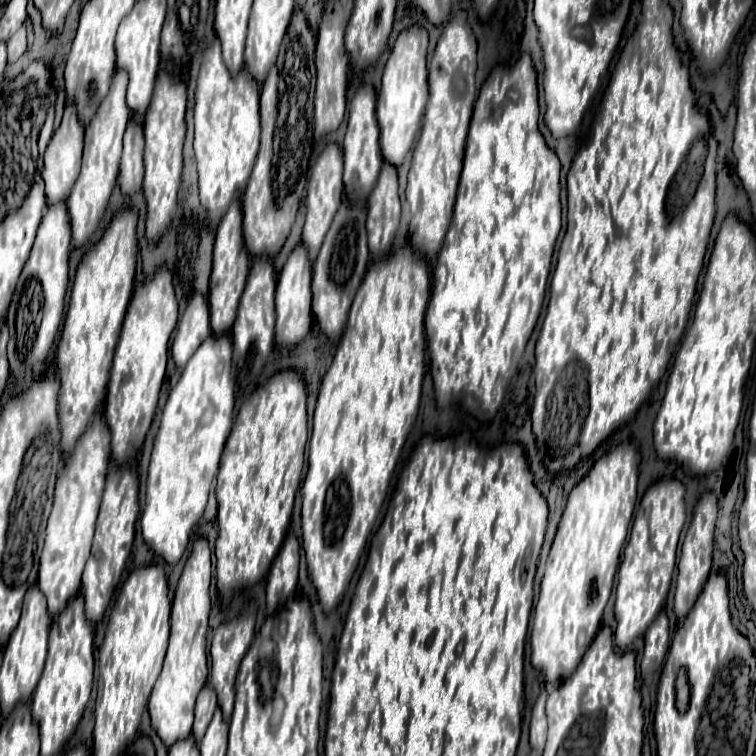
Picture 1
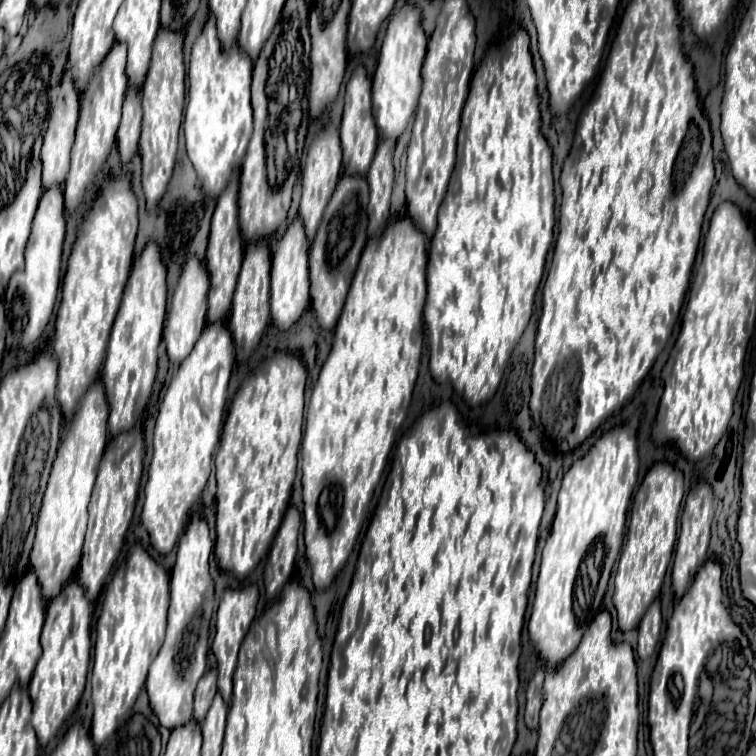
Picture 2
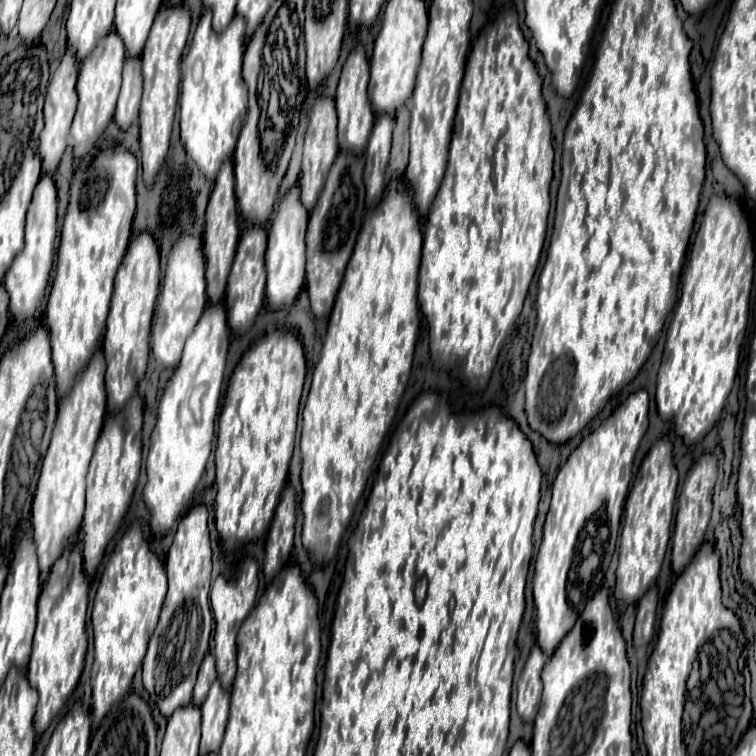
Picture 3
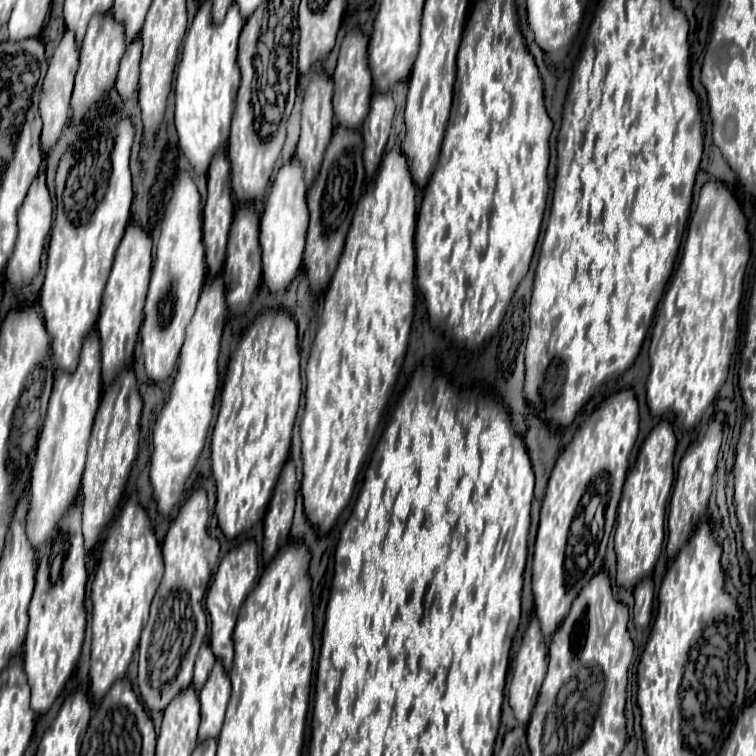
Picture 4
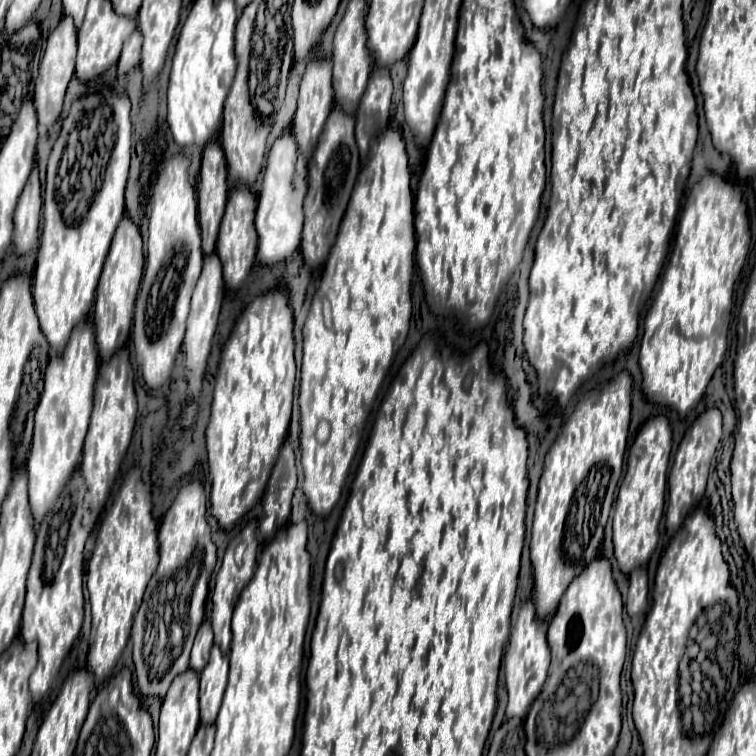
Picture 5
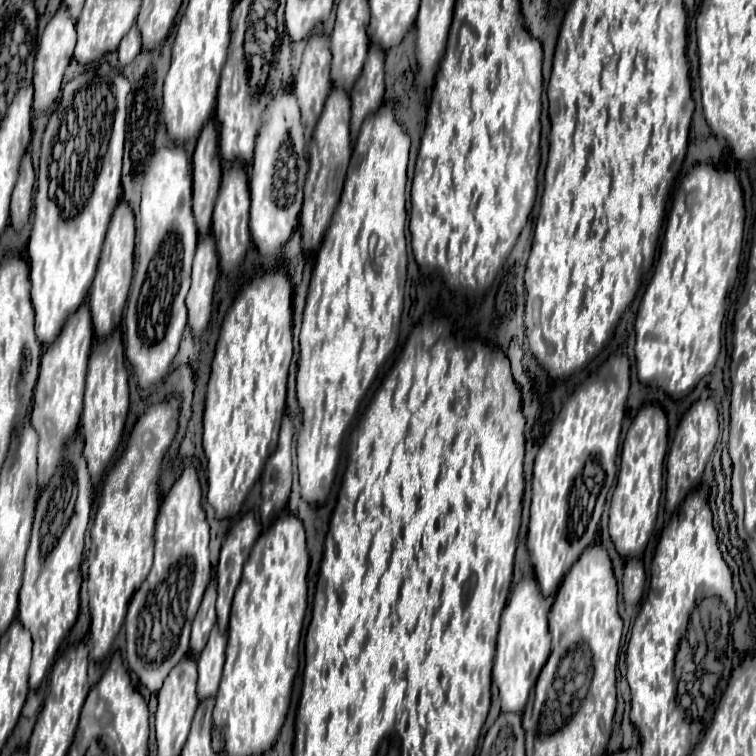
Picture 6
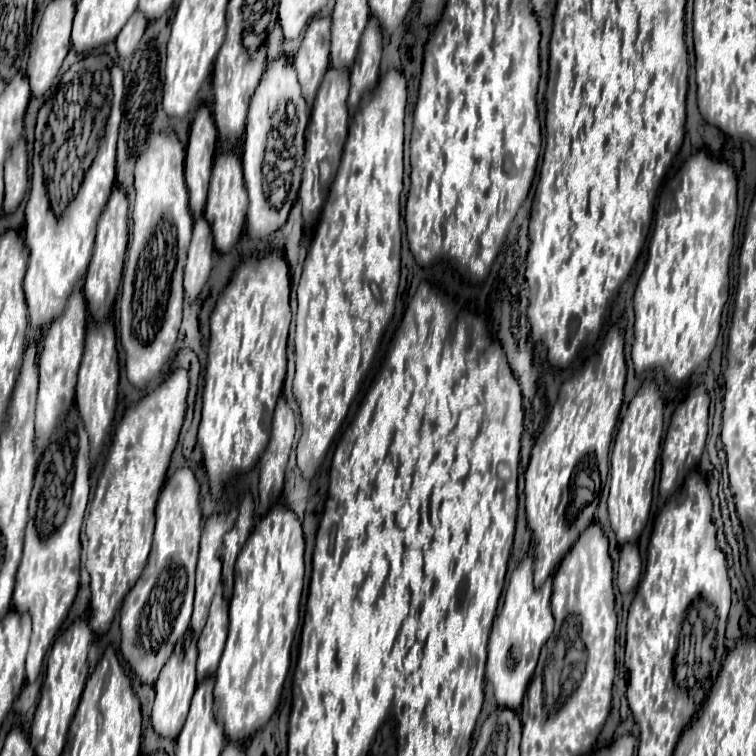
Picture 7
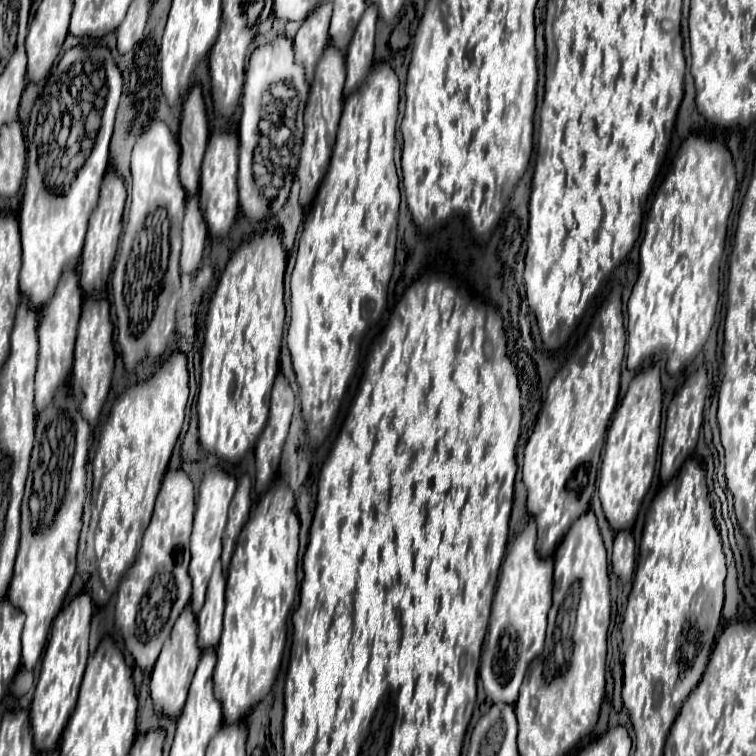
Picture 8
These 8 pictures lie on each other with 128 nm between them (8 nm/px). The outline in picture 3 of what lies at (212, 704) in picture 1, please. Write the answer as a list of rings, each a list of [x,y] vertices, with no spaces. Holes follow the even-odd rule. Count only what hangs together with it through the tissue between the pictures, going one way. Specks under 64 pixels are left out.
[[[206,654],[202,666],[200,666],[200,672],[198,672],[198,680],[196,680],[196,686],[194,686],[194,704],[200,708],[212,682],[216,680],[216,664],[214,664],[214,656],[212,654]]]

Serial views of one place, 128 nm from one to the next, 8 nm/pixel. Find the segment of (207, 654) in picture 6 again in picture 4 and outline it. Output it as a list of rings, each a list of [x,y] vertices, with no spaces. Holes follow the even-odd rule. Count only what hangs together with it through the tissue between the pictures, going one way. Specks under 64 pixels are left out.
[[[216,660],[216,666],[206,682],[206,686],[200,690],[200,704],[202,704],[202,724],[200,724],[200,742],[208,738],[218,738],[222,724],[224,724],[224,712],[230,700],[230,678],[222,668],[222,662]]]

